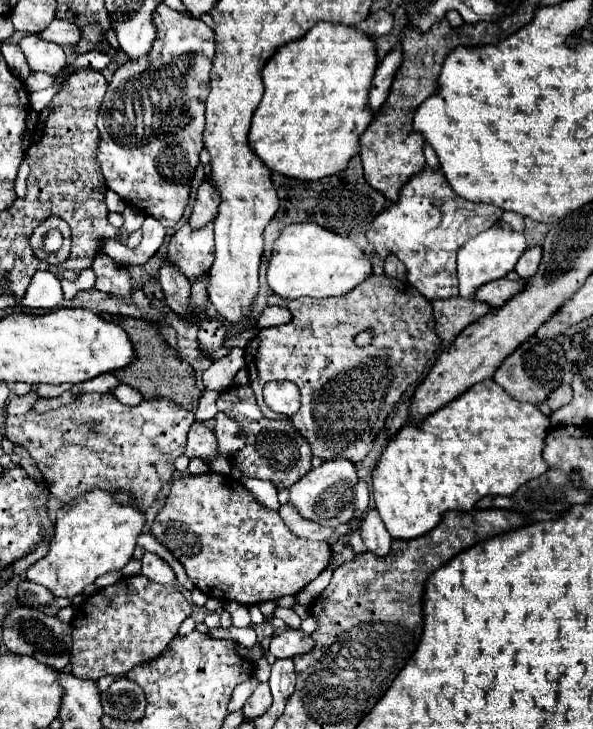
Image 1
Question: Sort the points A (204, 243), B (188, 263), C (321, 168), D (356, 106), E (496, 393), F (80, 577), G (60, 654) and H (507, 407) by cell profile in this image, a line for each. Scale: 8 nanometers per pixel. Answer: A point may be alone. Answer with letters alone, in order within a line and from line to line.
A B
C D
E H
F
G

